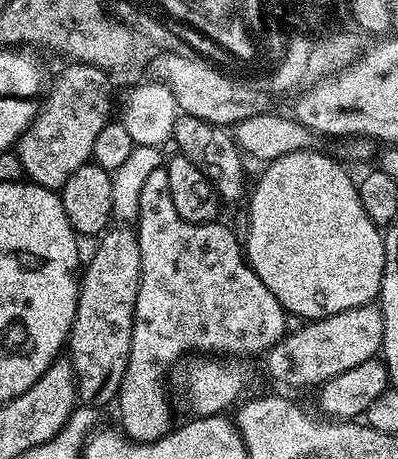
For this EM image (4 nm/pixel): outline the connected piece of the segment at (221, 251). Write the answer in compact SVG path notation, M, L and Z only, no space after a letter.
M163 168L155 170L143 182L138 212L140 217L134 229L140 245L142 276L136 301L130 360L118 395L118 426L134 442L157 442L174 426L173 403L166 389L166 376L164 380L168 365L170 370L173 364L179 363L189 352L215 352L220 356L263 355L284 337L286 311L274 296L274 292L270 292L270 288L262 284L262 280L248 265L241 239L239 242L226 227L220 226L219 221L190 224L182 220L182 216L178 216L174 209L174 200L170 200L170 183L166 180Z

